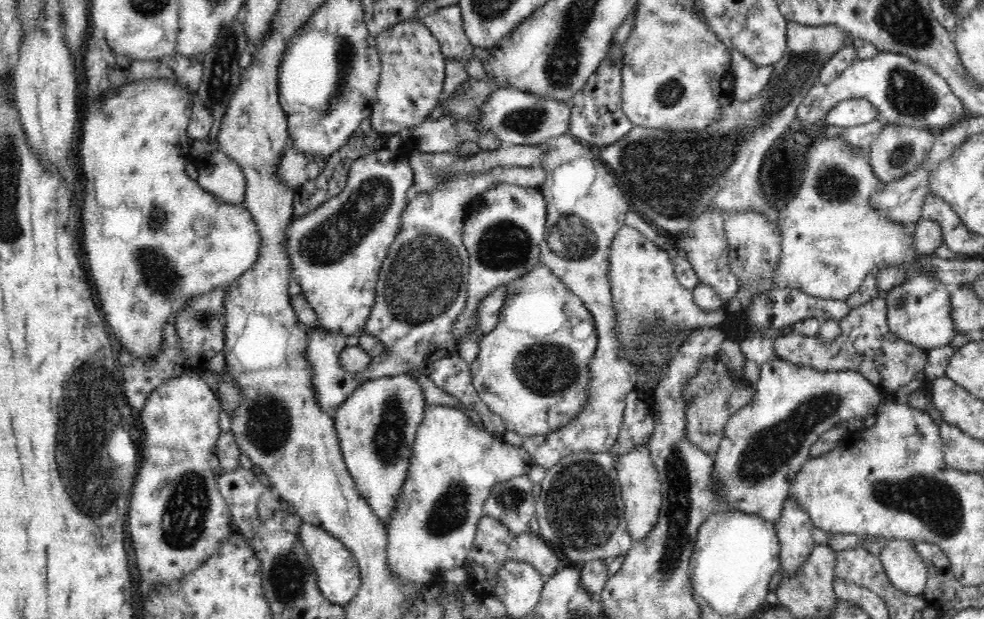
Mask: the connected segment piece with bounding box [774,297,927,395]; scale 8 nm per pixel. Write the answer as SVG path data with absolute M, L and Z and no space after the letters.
M876 297L856 309L850 309L847 316L839 320L839 325L840 334L831 343L824 343L818 335L806 336L795 331L778 336L774 342L776 355L780 360L824 372L855 370L890 395L910 384L918 372L923 372L927 351L905 343L890 332L885 299Z

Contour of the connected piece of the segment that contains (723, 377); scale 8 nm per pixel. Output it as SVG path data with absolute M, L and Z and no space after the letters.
M717 356L706 358L700 364L700 370L696 372L696 376L688 380L682 392L684 406L686 406L684 430L690 442L706 454L714 455L720 448L726 423L739 408L746 406L754 398L756 391L753 384L735 384L735 380L732 380L729 375L728 368Z

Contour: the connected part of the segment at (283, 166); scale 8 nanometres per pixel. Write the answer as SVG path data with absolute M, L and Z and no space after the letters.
M289 136L283 155L279 156L277 176L283 180L286 188L289 186L295 192L308 180L316 178L324 170L326 162L327 158L322 155L310 156L294 148L294 143Z

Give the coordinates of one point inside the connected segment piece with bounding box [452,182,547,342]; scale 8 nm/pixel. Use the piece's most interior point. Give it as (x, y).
(503, 229)

